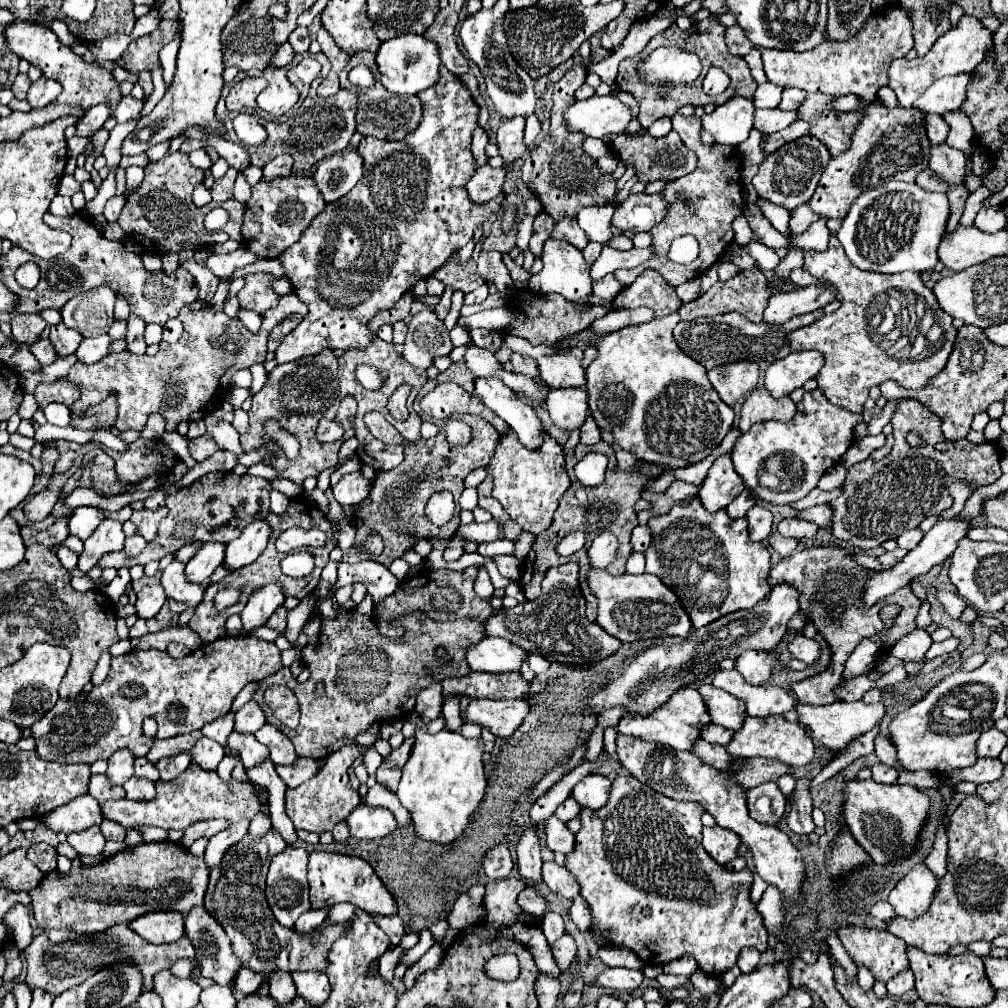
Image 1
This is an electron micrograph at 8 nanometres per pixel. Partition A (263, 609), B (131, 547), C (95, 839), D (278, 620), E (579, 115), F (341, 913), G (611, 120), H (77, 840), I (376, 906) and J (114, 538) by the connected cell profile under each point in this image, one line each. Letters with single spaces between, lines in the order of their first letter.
A
B
C H
D
E G
F
I
J

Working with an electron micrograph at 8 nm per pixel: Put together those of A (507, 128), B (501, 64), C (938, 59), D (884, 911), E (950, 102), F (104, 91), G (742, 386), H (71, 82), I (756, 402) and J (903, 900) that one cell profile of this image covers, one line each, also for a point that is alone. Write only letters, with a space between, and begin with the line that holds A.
A
B
C
D
E
F H
G
I
J

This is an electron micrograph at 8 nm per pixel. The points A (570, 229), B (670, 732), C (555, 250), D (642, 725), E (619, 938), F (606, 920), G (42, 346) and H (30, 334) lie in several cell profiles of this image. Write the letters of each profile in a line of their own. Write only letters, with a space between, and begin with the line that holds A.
A
B D
C
E F
G
H

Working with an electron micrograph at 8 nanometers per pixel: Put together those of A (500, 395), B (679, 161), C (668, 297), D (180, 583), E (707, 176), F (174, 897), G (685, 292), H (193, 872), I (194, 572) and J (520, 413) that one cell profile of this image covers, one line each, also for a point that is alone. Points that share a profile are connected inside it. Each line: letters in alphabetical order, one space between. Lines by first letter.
A J
B
C
D
E
F H
G
I

